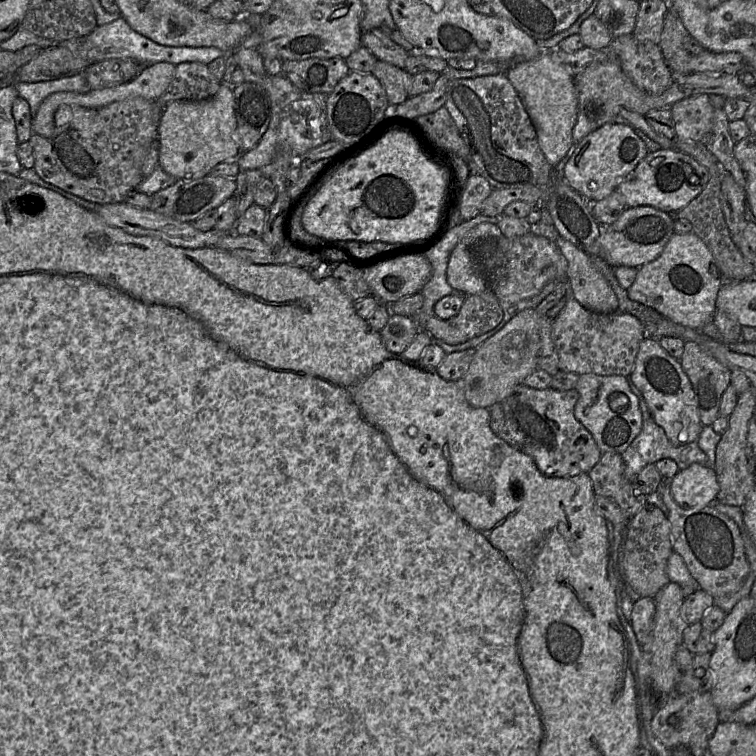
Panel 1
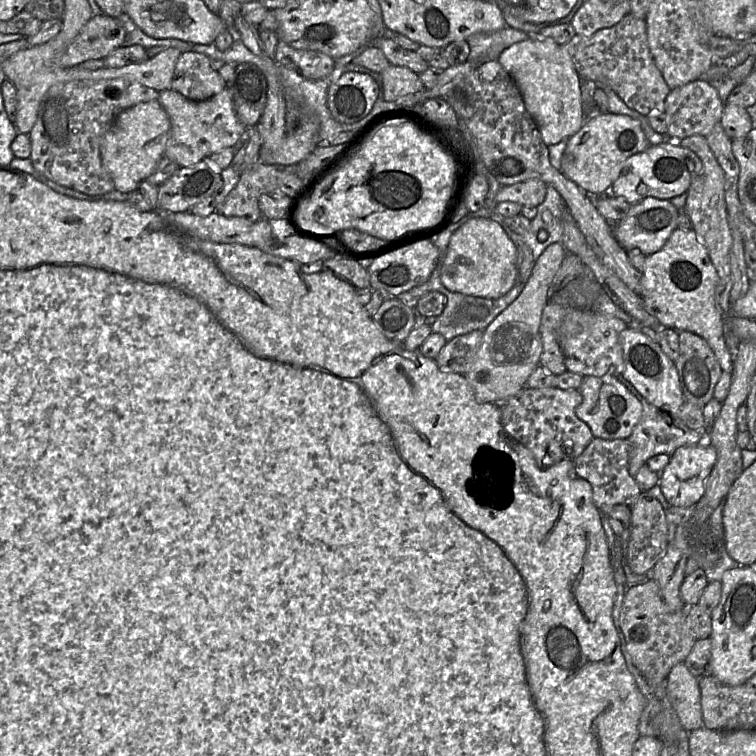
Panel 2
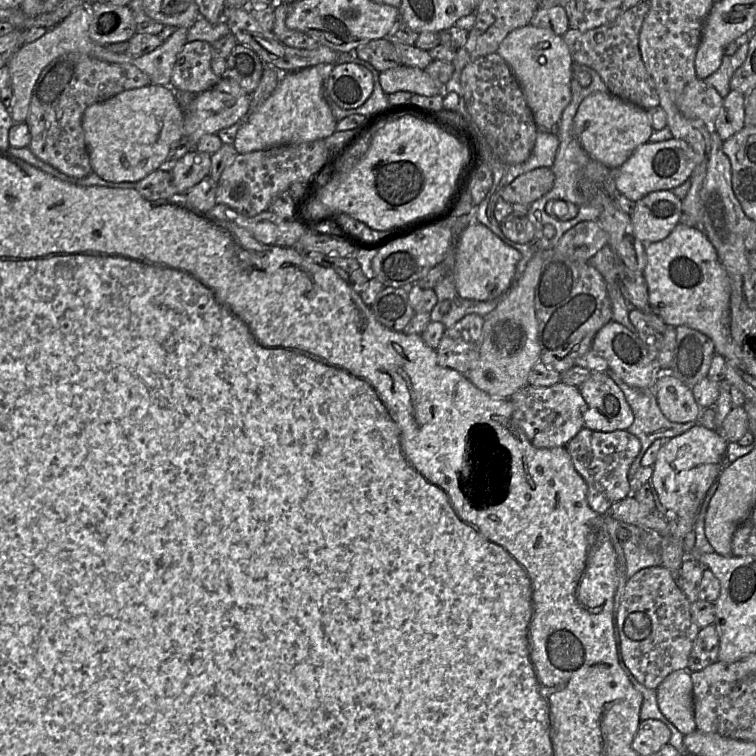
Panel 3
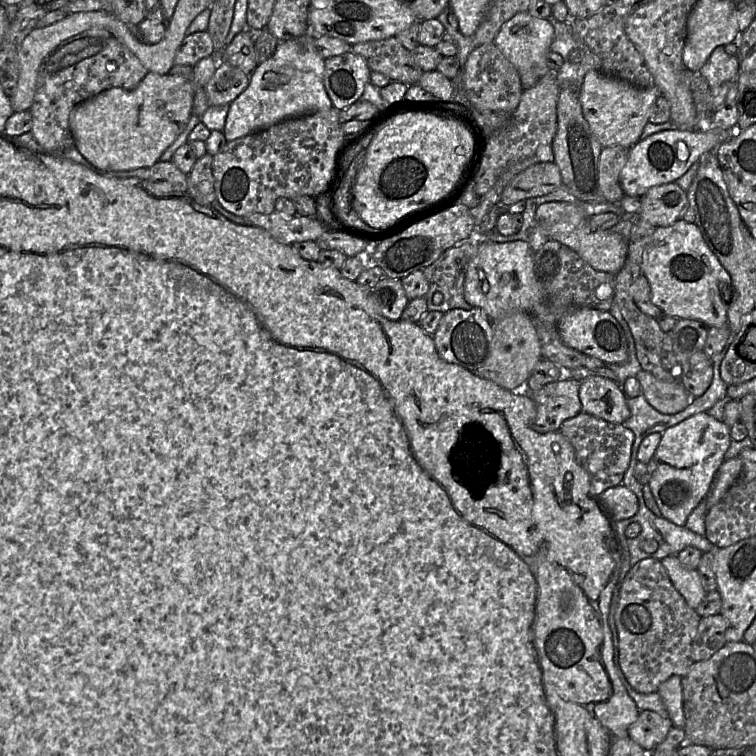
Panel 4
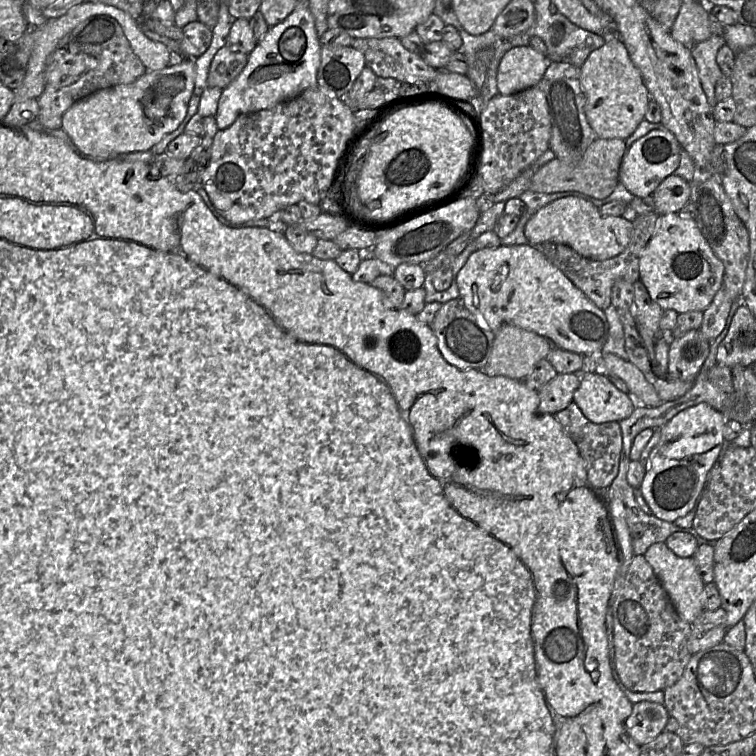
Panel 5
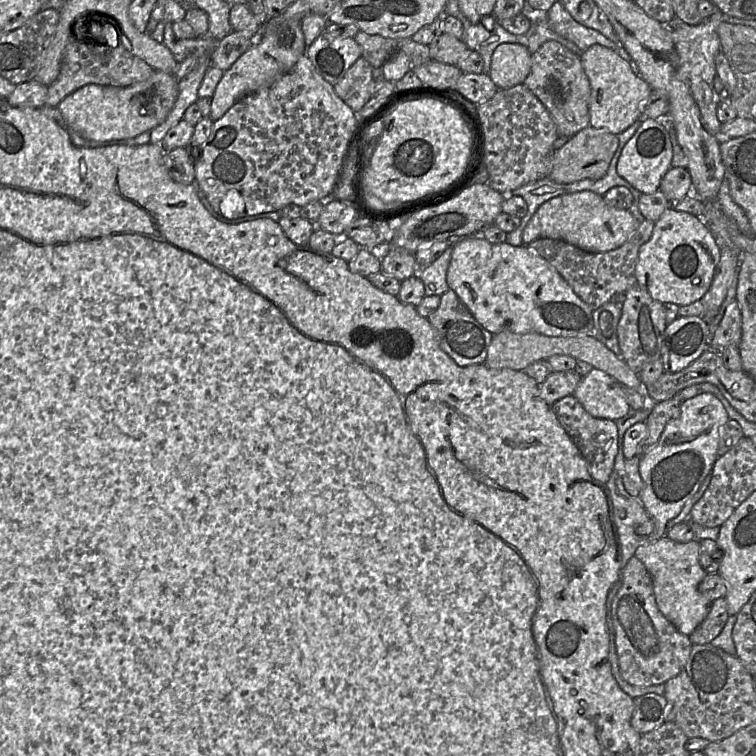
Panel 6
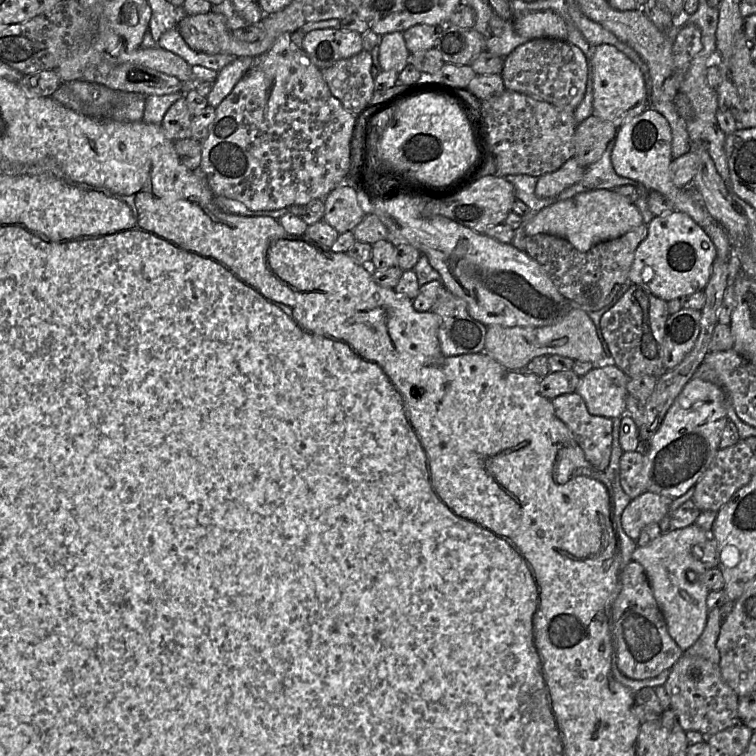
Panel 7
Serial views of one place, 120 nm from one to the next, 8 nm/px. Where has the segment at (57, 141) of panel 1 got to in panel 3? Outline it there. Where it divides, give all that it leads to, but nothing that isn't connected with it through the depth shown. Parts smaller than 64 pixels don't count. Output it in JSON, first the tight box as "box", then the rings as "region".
{"box":[26,52,150,178],"region":[[[78,52],[54,58],[40,73],[32,92],[26,119],[31,135],[30,150],[39,159],[71,178],[88,176],[94,171],[82,127],[85,110],[123,91],[149,84],[150,77],[128,63],[109,63]]]}

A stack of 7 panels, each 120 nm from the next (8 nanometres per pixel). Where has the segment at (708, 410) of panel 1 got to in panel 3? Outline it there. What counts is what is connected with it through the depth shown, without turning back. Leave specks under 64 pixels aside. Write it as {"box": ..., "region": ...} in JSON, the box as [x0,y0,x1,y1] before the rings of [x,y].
{"box":[670,326,715,389],"region":[[[677,326],[670,373],[692,389],[708,376],[715,353],[714,343],[708,336],[687,326]]]}

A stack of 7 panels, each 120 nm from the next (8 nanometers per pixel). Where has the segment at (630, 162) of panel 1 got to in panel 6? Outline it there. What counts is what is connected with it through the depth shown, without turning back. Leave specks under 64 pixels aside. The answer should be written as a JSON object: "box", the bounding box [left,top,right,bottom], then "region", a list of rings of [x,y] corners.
{"box":[581,45,651,135],"region":[[[593,45],[582,53],[581,63],[590,86],[590,126],[619,135],[643,116],[643,109],[651,88],[632,69],[630,63],[615,51],[602,45]]]}

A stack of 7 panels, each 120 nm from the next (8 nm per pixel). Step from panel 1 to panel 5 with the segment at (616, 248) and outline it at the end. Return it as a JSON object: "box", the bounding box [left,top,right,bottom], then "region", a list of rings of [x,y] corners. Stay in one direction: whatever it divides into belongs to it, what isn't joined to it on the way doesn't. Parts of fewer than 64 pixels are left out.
{"box":[651,174,690,215],"region":[[[676,174],[666,177],[651,194],[658,215],[678,213],[689,202],[690,183]]]}

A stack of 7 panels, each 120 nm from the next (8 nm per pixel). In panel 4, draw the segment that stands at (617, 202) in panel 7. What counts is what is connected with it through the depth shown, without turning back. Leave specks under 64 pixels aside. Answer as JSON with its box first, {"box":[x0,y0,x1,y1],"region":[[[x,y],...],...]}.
{"box":[535,202,628,275],"region":[[[548,202],[541,204],[537,208],[535,216],[539,225],[545,230],[549,240],[566,245],[595,270],[616,275],[624,266],[628,251],[625,239],[619,233],[612,230],[592,231],[588,224],[590,217],[586,216],[581,208],[567,202]]]}

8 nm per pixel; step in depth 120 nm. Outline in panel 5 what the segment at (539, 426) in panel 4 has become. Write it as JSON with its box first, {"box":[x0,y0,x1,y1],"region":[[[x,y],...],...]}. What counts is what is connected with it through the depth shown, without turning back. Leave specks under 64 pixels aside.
{"box":[538,373,580,415],"region":[[[578,373],[557,374],[538,391],[539,411],[554,415],[568,407],[580,380]]]}

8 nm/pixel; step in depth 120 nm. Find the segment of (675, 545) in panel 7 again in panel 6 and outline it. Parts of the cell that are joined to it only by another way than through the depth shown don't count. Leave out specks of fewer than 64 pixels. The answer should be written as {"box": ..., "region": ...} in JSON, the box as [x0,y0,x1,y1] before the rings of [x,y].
{"box":[634,536,711,636],"region":[[[663,536],[658,540],[640,545],[634,556],[646,567],[653,581],[653,591],[660,612],[682,634],[690,636],[708,615],[711,602],[700,592],[699,586],[707,575],[699,563],[700,541],[694,539],[686,543],[679,543]]]}

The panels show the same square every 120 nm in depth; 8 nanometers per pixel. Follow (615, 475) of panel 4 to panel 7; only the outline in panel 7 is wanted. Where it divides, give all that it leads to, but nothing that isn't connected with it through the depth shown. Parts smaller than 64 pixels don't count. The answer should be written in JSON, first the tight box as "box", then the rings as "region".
{"box":[551,392,612,472],"region":[[[577,392],[560,395],[551,402],[556,416],[570,430],[587,461],[605,472],[612,450],[612,418],[590,414]]]}

